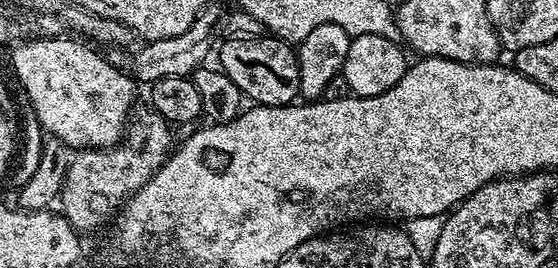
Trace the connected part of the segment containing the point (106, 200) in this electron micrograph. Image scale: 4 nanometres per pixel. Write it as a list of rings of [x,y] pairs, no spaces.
[[[137,109],[131,115],[122,144],[98,150],[82,150],[72,155],[64,186],[58,199],[59,209],[78,232],[96,230],[115,219],[121,206],[142,184],[154,177],[174,149],[173,127],[157,110]]]

